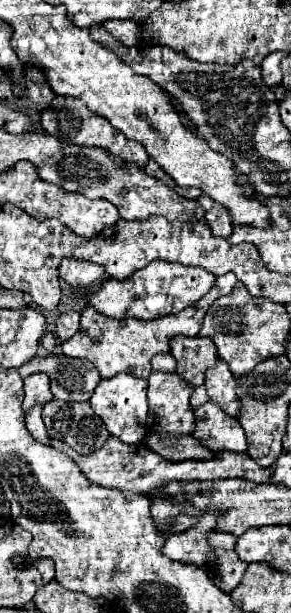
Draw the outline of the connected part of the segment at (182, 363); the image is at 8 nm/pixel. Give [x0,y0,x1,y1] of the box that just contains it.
[171,336,217,386]

